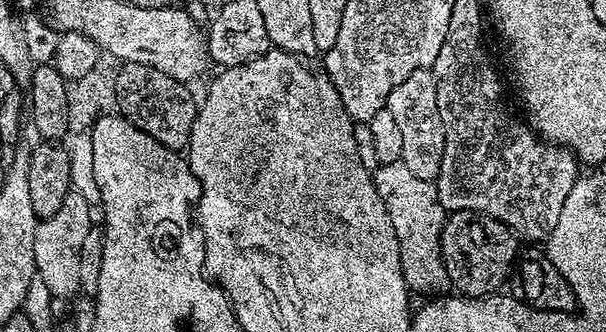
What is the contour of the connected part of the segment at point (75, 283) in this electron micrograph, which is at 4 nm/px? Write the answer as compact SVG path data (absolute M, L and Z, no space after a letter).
M71 189L64 196L64 204L56 212L56 216L41 219L34 229L34 268L36 277L48 284L48 292L55 299L70 298L81 291L80 282L80 248L83 247L84 236L87 236L92 221L92 207L80 192Z

